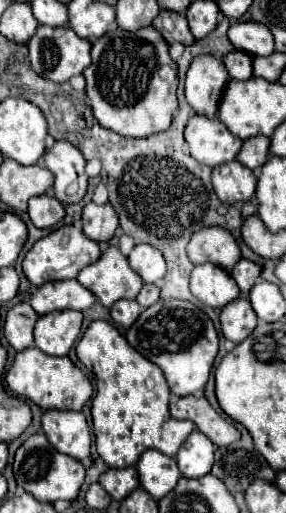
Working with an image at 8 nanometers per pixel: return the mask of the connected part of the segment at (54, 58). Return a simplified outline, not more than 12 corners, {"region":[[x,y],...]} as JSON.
{"region":[[39,25],[33,71],[55,83],[91,65],[91,41],[69,25]]}

